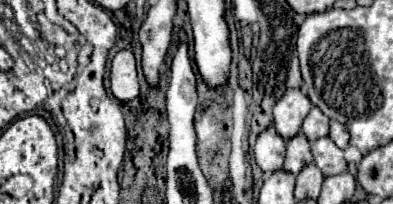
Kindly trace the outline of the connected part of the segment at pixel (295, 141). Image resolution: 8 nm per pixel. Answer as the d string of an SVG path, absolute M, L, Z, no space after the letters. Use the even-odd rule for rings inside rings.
M300 132L292 140L286 140L286 162L284 170L290 174L298 174L304 166L312 164L312 152L310 152L310 142L306 136Z

